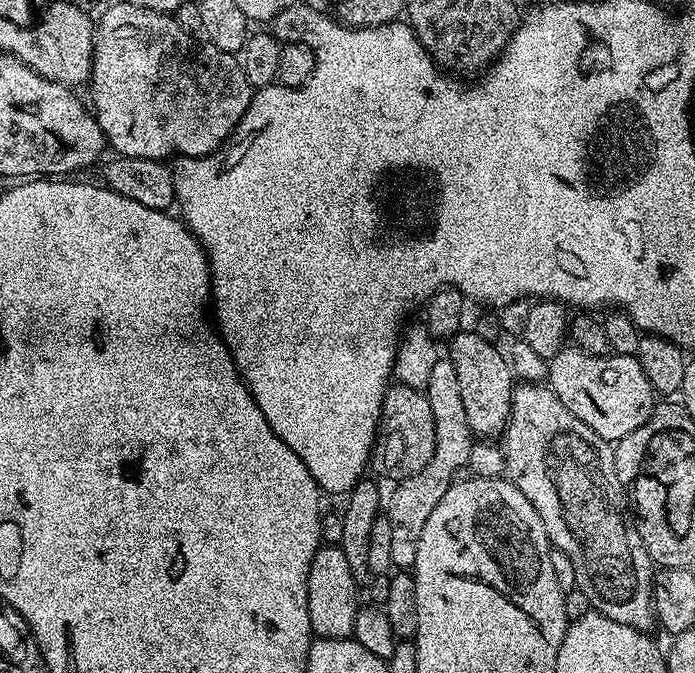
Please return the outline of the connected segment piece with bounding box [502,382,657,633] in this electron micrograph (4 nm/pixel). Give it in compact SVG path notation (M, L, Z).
M520 382L512 390L512 409L508 419L508 427L502 433L502 447L504 449L504 471L507 479L518 491L526 494L526 498L534 506L534 510L538 510L538 518L542 518L542 526L548 535L548 543L553 548L560 548L562 554L566 554L566 558L570 558L570 562L574 566L576 586L582 590L582 594L586 594L586 598L590 598L593 609L602 613L606 618L614 618L614 622L622 622L622 626L630 626L637 628L639 632L651 633L657 627L656 611L652 609L654 565L652 559L648 557L648 551L638 534L633 517L631 515L628 517L624 513L626 510L629 511L630 500L616 473L616 454L613 445L607 440L603 440L598 434L594 434L594 430L590 430L590 426L586 426L586 422L582 422L582 418L574 418L574 414L570 414L570 410L566 410L566 406L562 406L560 399L553 394L551 387L545 386L543 383Z

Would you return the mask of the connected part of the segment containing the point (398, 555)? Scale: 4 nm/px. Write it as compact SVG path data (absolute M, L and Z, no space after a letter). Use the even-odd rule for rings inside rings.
M442 358L434 362L426 395L429 402L426 412L432 420L433 439L429 461L417 473L399 481L392 497L386 500L386 515L392 531L390 558L392 568L396 570L412 568L414 558L418 558L418 538L422 538L426 521L430 519L434 506L442 502L446 490L450 490L452 483L467 469L470 446L474 442L470 422L466 422L466 406L462 406L462 390L458 387L458 374L452 360Z

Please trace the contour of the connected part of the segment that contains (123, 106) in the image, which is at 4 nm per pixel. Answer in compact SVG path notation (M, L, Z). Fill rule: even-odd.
M134 2L106 9L100 20L98 16L95 30L90 108L113 153L167 161L172 155L211 156L224 147L242 114L246 114L254 91L241 61L233 53L218 50L207 42L196 44L197 37L183 32L171 15L140 8Z

